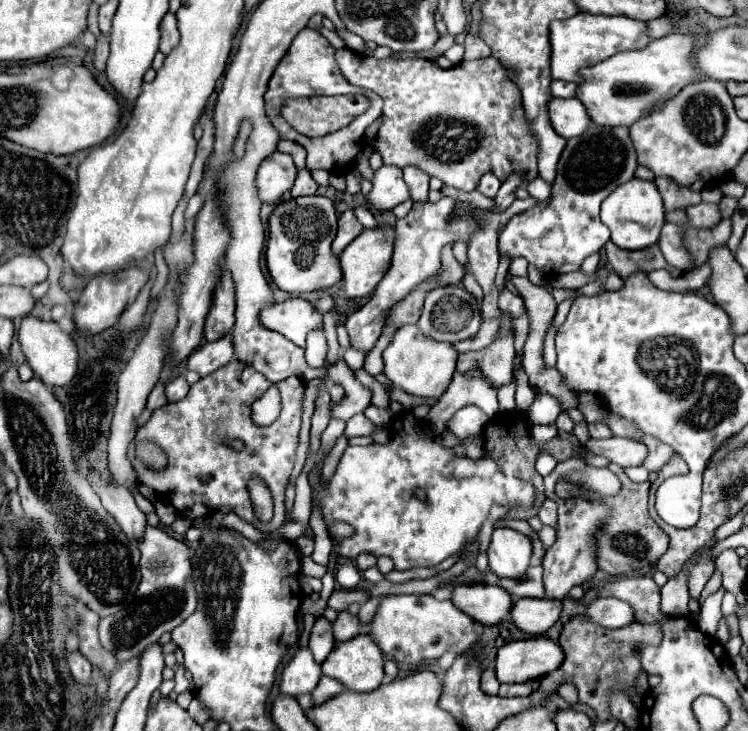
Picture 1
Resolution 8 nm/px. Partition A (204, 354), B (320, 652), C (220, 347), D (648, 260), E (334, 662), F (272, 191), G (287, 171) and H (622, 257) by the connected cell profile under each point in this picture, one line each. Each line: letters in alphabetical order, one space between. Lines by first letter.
A C
B
D H
E
F G

